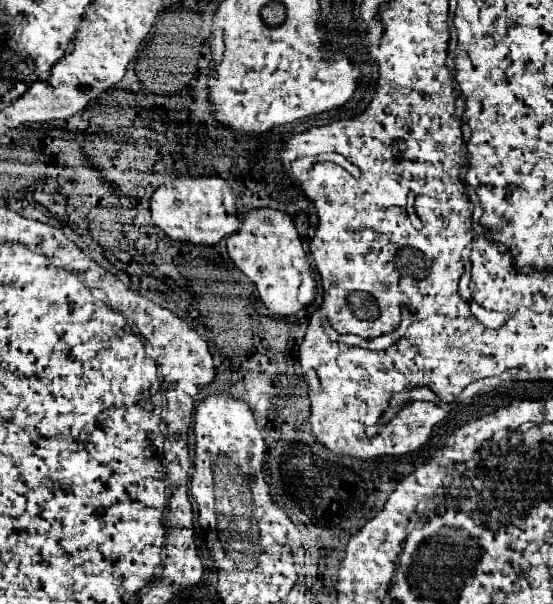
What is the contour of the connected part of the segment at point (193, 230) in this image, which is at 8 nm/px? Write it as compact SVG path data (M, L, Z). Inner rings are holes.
M170 175L170 181L154 191L150 213L154 225L158 225L168 237L198 245L216 245L220 239L236 233L240 225L234 193L216 191L216 177L206 175Z

